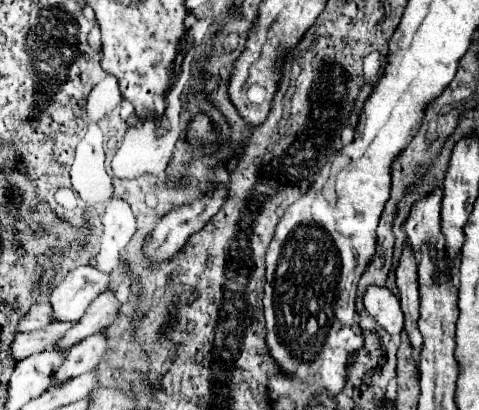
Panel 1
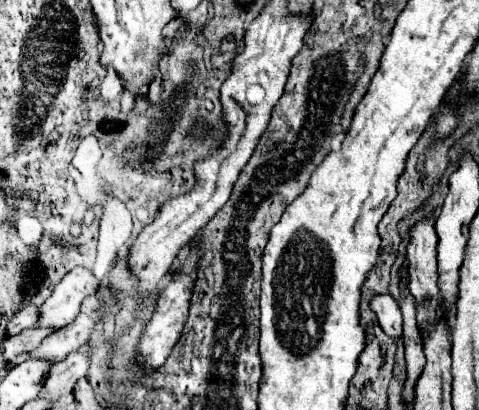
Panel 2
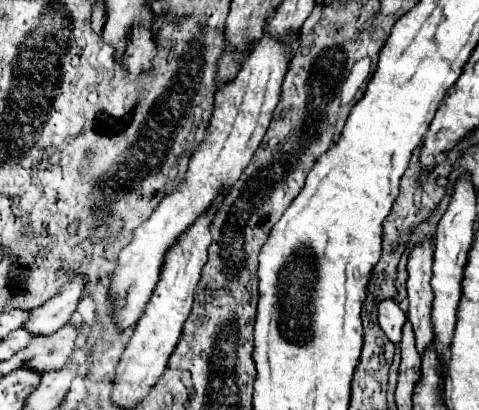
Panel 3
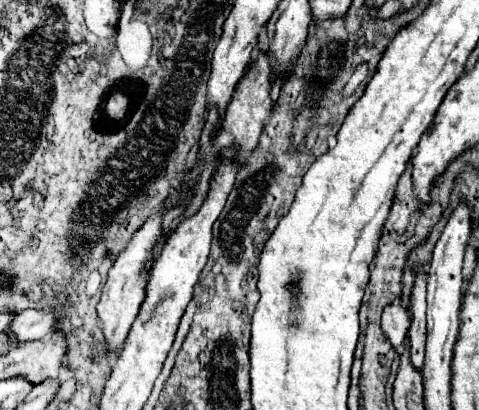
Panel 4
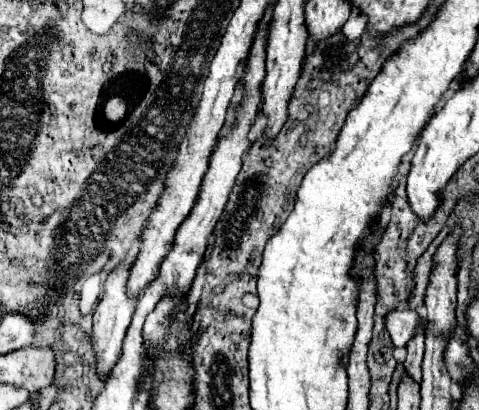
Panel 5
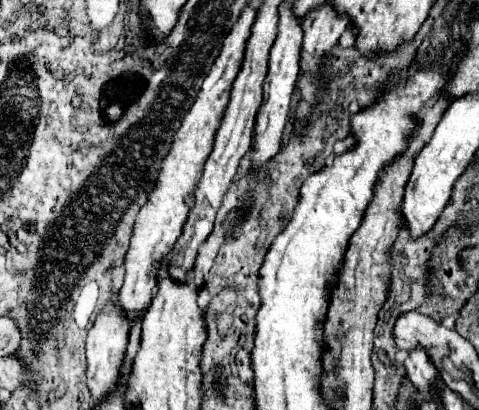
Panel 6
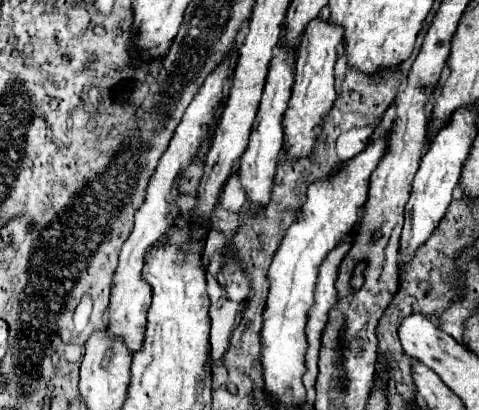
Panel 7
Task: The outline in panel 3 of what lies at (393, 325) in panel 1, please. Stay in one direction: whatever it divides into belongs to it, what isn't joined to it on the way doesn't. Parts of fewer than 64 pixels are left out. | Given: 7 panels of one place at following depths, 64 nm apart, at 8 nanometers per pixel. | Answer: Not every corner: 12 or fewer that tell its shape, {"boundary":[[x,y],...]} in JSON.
{"boundary":[[392,300],[378,304],[384,334],[398,344],[406,312]]}

